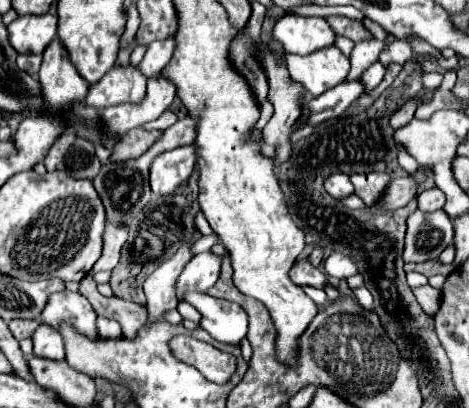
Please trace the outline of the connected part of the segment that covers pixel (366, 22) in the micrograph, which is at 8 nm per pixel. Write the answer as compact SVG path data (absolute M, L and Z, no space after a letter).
M364 17L362 20L362 24L364 25L365 28L367 28L373 36L381 41L386 41L387 38L387 32L376 22L373 22L367 17Z

